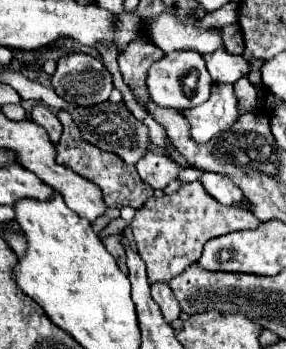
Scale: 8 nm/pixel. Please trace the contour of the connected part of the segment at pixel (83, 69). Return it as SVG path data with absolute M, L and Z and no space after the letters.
M72 51L58 59L56 73L52 75L52 87L62 99L88 107L108 101L114 83L98 57Z

